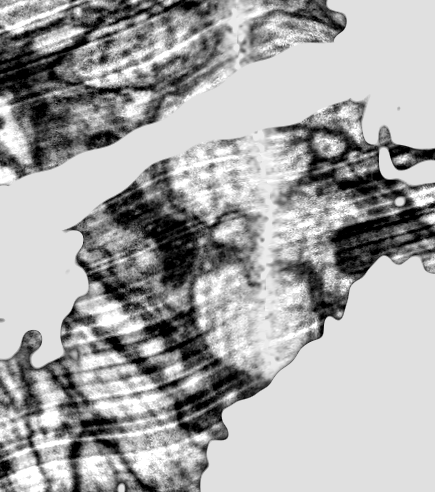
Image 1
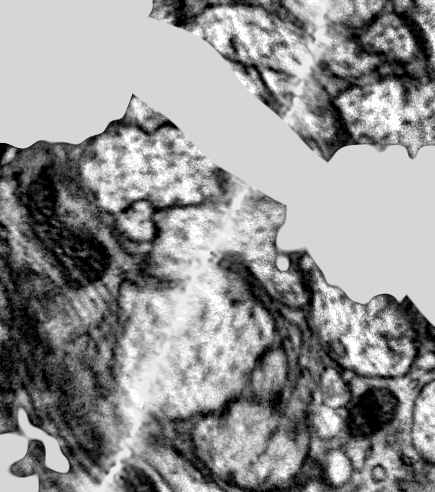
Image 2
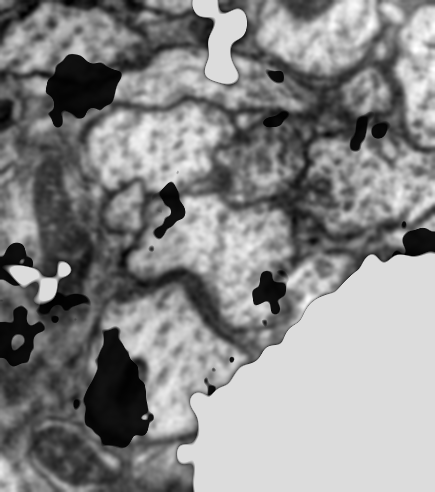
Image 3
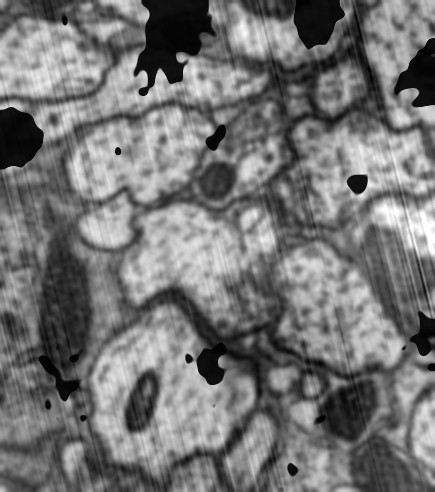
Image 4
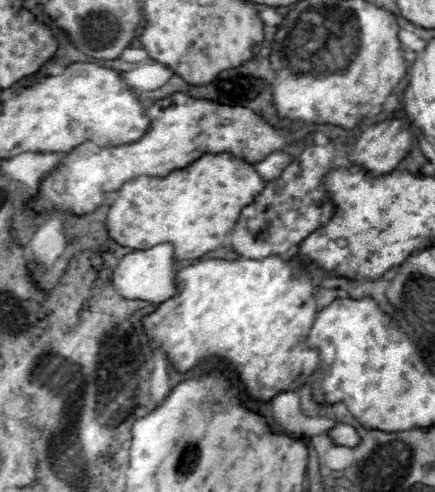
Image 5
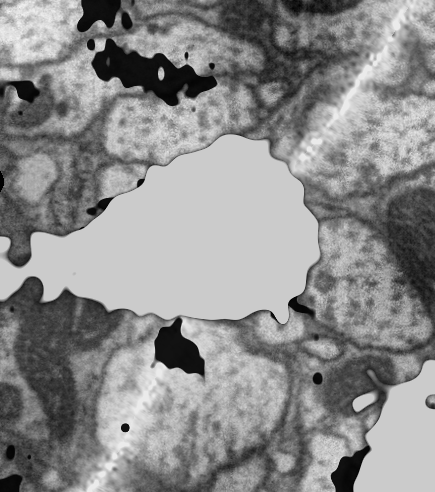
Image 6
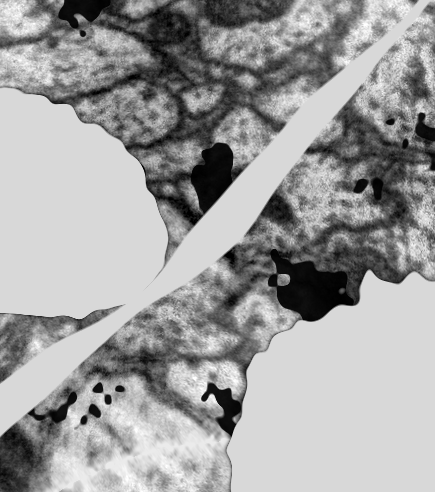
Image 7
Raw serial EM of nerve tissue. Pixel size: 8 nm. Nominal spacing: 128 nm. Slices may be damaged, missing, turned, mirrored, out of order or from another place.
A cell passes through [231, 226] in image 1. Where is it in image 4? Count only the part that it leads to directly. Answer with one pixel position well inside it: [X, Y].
[111, 227]

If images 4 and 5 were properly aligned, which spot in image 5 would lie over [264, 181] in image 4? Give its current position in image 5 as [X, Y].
[317, 230]

